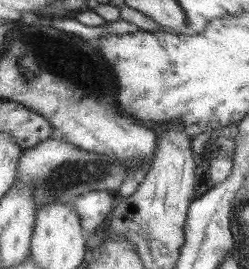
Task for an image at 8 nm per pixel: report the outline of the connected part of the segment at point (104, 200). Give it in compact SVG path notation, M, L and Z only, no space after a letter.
M92 191L78 196L72 202L88 236L94 233L98 225L109 221L116 202L115 193L109 191Z

